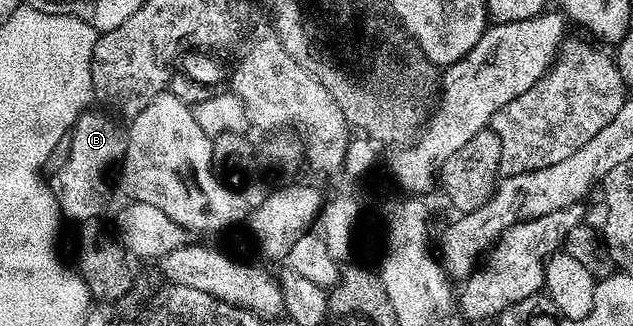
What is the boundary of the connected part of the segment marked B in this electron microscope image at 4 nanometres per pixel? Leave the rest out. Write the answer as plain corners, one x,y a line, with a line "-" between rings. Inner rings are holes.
88,108
79,114
78,120
69,131
67,145
67,158
50,177
49,185
58,200
60,213
67,219
73,219
73,222
87,221
93,218
99,218
102,211
109,202
109,182
104,171
113,163
115,165
122,161
125,154
125,148
128,147
127,129
114,115
101,108

